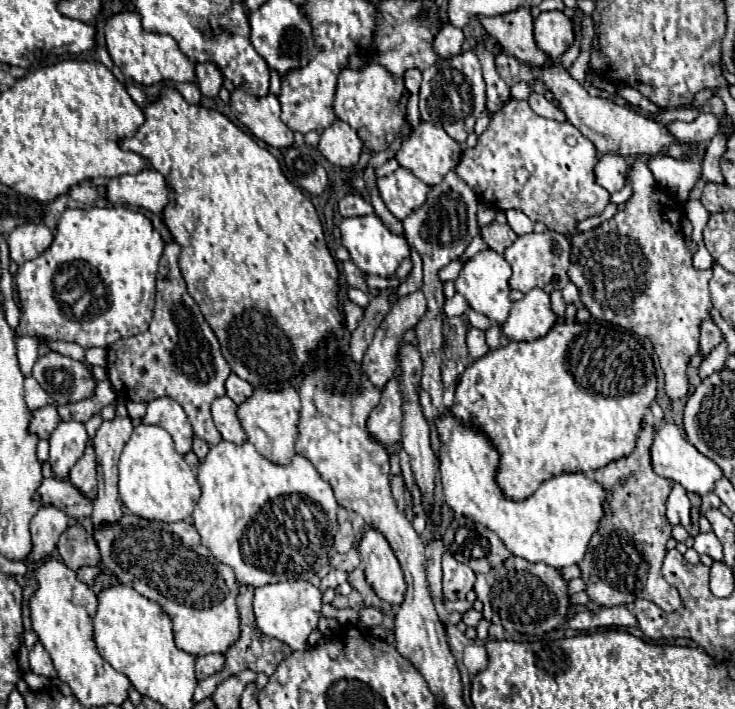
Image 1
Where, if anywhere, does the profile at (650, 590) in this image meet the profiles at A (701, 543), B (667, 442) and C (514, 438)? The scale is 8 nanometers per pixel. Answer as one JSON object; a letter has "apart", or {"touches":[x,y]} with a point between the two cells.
{"A":"apart","B":{"touches":[650,460]},"C":{"touches":[626,454]}}

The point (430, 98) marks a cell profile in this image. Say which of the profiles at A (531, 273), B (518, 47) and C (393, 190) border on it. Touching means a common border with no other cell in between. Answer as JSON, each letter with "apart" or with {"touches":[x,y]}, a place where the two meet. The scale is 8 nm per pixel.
{"A":"apart","B":"apart","C":"apart"}

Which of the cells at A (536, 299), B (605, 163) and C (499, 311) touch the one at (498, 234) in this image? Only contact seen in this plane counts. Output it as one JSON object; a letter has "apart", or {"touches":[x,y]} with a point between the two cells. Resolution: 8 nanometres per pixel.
{"A":"apart","B":"apart","C":{"touches":[495,250]}}

